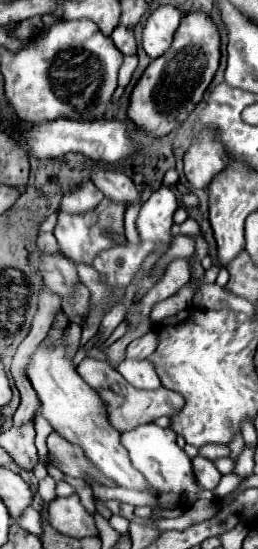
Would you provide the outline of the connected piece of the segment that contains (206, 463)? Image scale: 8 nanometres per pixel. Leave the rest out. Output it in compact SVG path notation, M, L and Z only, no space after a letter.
M195 456L193 460L193 474L195 474L195 482L199 484L199 488L203 490L213 490L219 480L221 480L221 474L219 470L213 466L211 460L205 460L201 456Z

